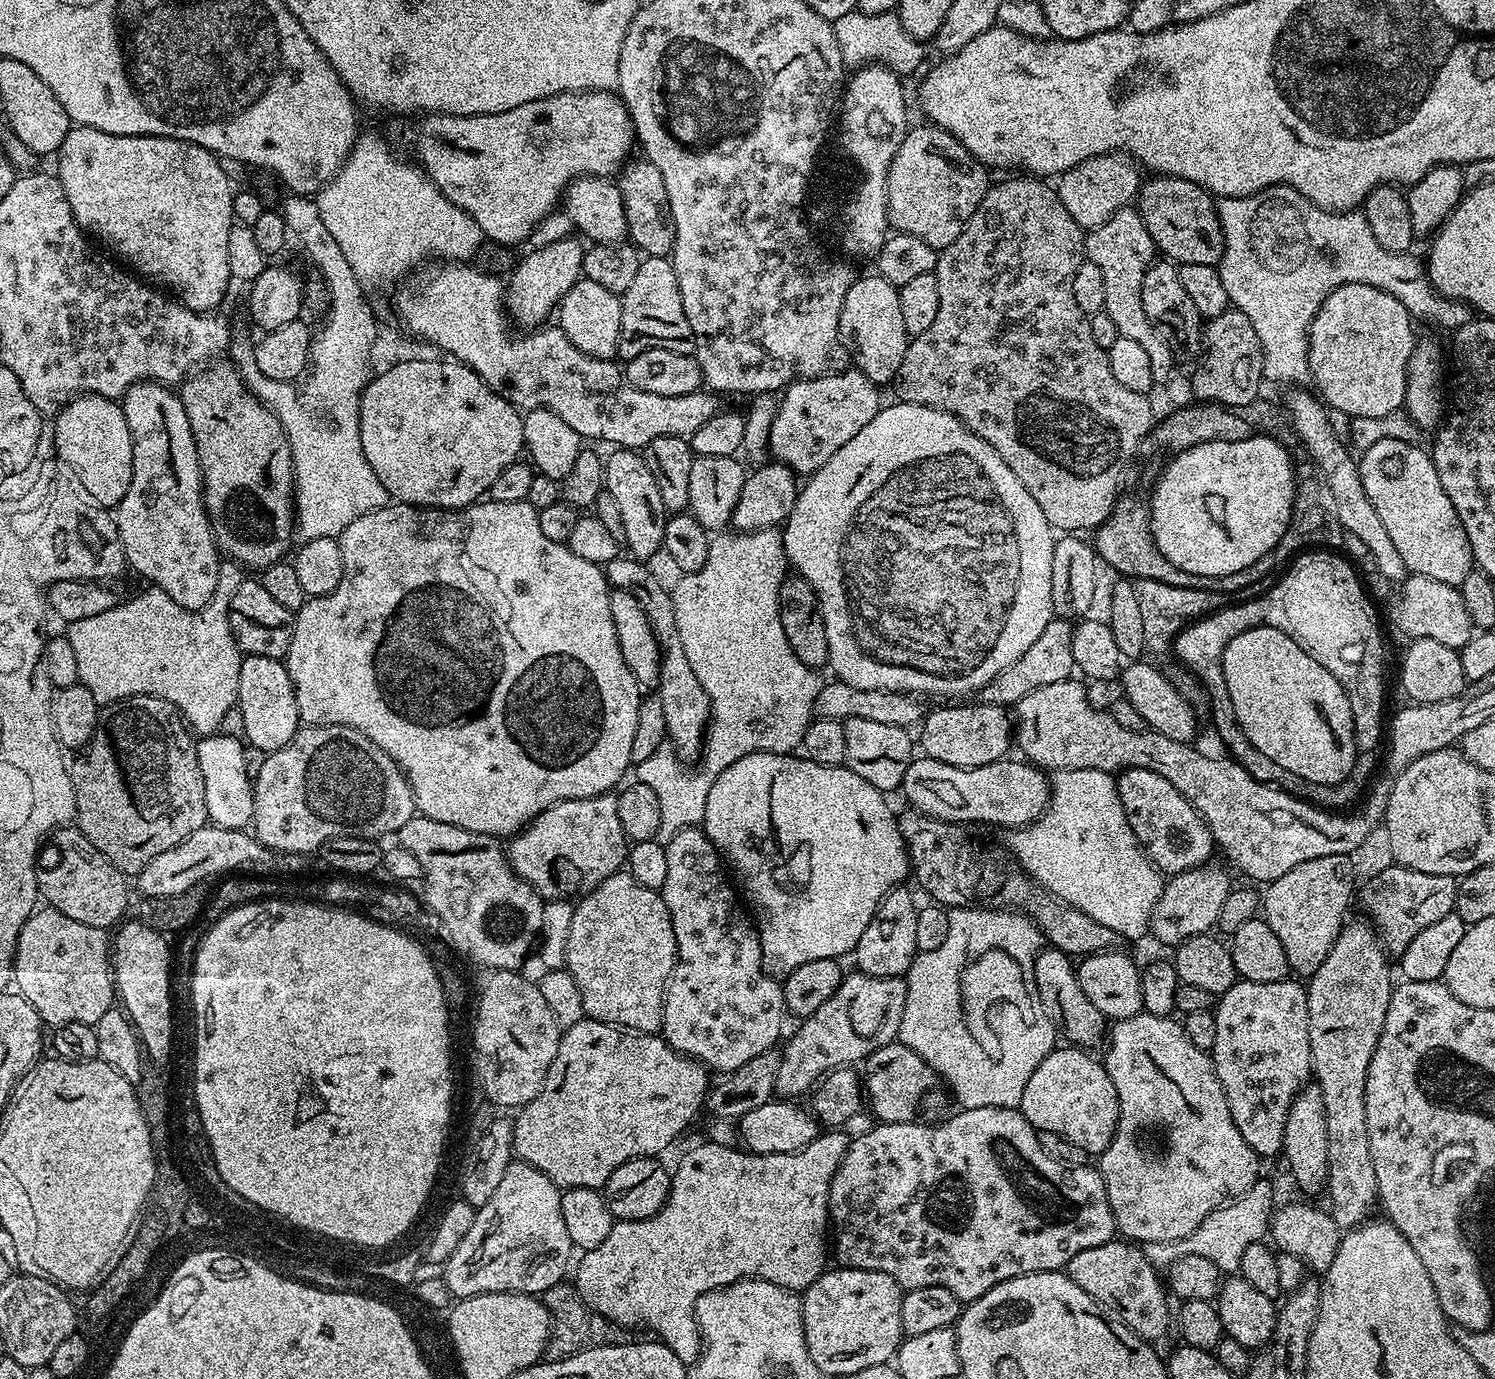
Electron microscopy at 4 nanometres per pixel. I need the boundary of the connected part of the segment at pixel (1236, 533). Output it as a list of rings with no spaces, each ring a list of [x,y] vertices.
[[[1253,434],[1247,436],[1246,438],[1242,438],[1242,442],[1202,442],[1201,444],[1194,446],[1190,450],[1175,453],[1175,455],[1173,455],[1171,459],[1169,459],[1167,463],[1165,463],[1169,464],[1165,466],[1164,473],[1162,473],[1161,476],[1157,478],[1156,489],[1154,489],[1152,492],[1152,508],[1150,504],[1150,519],[1152,522],[1152,537],[1154,538],[1154,542],[1158,546],[1158,550],[1166,558],[1166,562],[1174,562],[1174,566],[1178,566],[1178,570],[1186,570],[1186,574],[1202,574],[1203,576],[1225,576],[1226,574],[1234,574],[1235,572],[1242,570],[1246,566],[1254,566],[1254,562],[1258,562],[1258,558],[1269,555],[1269,553],[1271,553],[1273,549],[1275,549],[1277,545],[1279,545],[1282,534],[1286,534],[1288,523],[1292,520],[1292,504],[1296,500],[1298,472],[1294,467],[1294,460],[1292,464],[1291,454],[1288,453],[1287,450],[1284,449],[1278,441],[1280,440],[1277,439],[1275,435]]]

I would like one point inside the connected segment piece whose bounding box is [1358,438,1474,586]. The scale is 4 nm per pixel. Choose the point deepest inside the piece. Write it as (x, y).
(1400, 481)

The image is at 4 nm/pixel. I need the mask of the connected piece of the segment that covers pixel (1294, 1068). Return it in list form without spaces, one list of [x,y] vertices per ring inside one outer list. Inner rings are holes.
[[[1292,978],[1278,982],[1237,979],[1230,990],[1226,990],[1214,1004],[1218,1030],[1210,1053],[1212,1065],[1226,1094],[1226,1106],[1230,1106],[1230,1118],[1234,1118],[1238,1134],[1246,1138],[1246,1146],[1250,1146],[1250,1150],[1254,1150],[1260,1158],[1281,1155],[1288,1111],[1296,1095],[1304,1089],[1312,1076],[1308,994],[1303,983],[1295,982],[1300,983]]]

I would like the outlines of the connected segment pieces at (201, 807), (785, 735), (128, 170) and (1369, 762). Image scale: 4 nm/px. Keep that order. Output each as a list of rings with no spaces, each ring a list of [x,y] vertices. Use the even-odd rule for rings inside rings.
[[[128,696],[103,705],[96,717],[94,734],[77,756],[80,757],[70,764],[76,799],[75,823],[81,834],[121,872],[139,874],[158,854],[178,846],[194,830],[209,823],[196,740],[180,711],[170,702],[157,696]]]
[[[759,528],[756,532],[732,530],[717,536],[720,537],[717,540],[715,537],[708,545],[706,566],[697,572],[681,575],[681,580],[670,588],[682,650],[686,650],[690,667],[698,682],[702,682],[702,690],[706,690],[712,707],[704,751],[695,766],[685,766],[671,747],[665,746],[634,768],[635,779],[658,794],[662,826],[655,839],[663,845],[668,844],[678,830],[703,825],[706,794],[726,766],[734,766],[738,758],[746,758],[755,752],[795,753],[803,745],[806,730],[814,719],[816,699],[822,687],[821,673],[806,666],[806,662],[790,650],[786,630],[782,630],[780,583],[789,567],[783,535],[776,528]]]
[[[72,126],[69,127],[66,138],[62,142],[58,159],[60,161],[57,162],[54,172],[62,182],[62,190],[66,190],[66,202],[70,202],[70,210],[74,214],[78,227],[84,229],[89,237],[95,238],[97,236],[109,248],[107,251],[117,261],[127,265],[137,277],[143,278],[153,285],[163,286],[165,289],[172,288],[168,289],[171,295],[190,310],[207,313],[216,310],[216,307],[223,302],[224,295],[228,292],[228,284],[230,285],[232,280],[229,263],[227,262],[227,242],[229,241],[230,230],[234,225],[232,214],[234,187],[232,188],[227,174],[224,173],[223,166],[225,167],[225,165],[215,154],[206,151],[197,144],[191,144],[185,140],[166,138],[165,136],[115,136],[114,134],[106,134],[97,128]]]
[[[1308,550],[1297,555],[1287,565],[1288,573],[1261,596],[1244,600],[1241,604],[1229,603],[1228,607],[1183,628],[1175,638],[1174,653],[1175,659],[1206,686],[1212,707],[1210,724],[1216,727],[1221,742],[1232,751],[1229,752],[1231,759],[1242,765],[1254,779],[1274,784],[1299,800],[1306,800],[1318,808],[1348,810],[1363,801],[1382,760],[1382,737],[1386,732],[1384,636],[1380,633],[1376,608],[1352,569],[1353,561],[1336,555],[1340,554],[1332,550]],[[1251,628],[1282,630],[1282,634],[1294,638],[1302,650],[1312,653],[1314,659],[1322,662],[1322,666],[1326,666],[1326,670],[1342,682],[1342,690],[1346,690],[1346,698],[1350,698],[1356,739],[1356,765],[1342,783],[1306,782],[1306,778],[1298,778],[1298,774],[1282,770],[1278,762],[1270,762],[1270,758],[1266,758],[1266,754],[1262,754],[1262,750],[1255,748],[1250,738],[1242,734],[1242,726],[1238,726],[1238,718],[1234,714],[1234,702],[1230,702],[1230,690],[1226,690],[1222,654],[1230,638],[1238,638],[1238,634]]]

